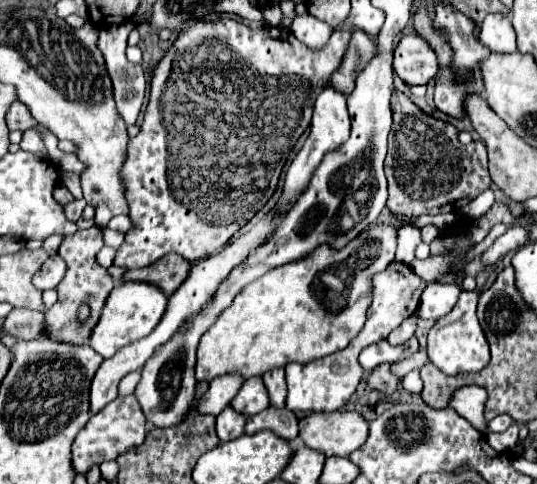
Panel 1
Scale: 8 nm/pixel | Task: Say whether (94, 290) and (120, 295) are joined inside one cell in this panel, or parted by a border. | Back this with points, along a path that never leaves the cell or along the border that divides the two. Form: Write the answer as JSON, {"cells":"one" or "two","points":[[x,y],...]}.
{"cells":"two","points":[[89,343],[91,332],[97,325],[108,295],[116,286],[116,283]]}

